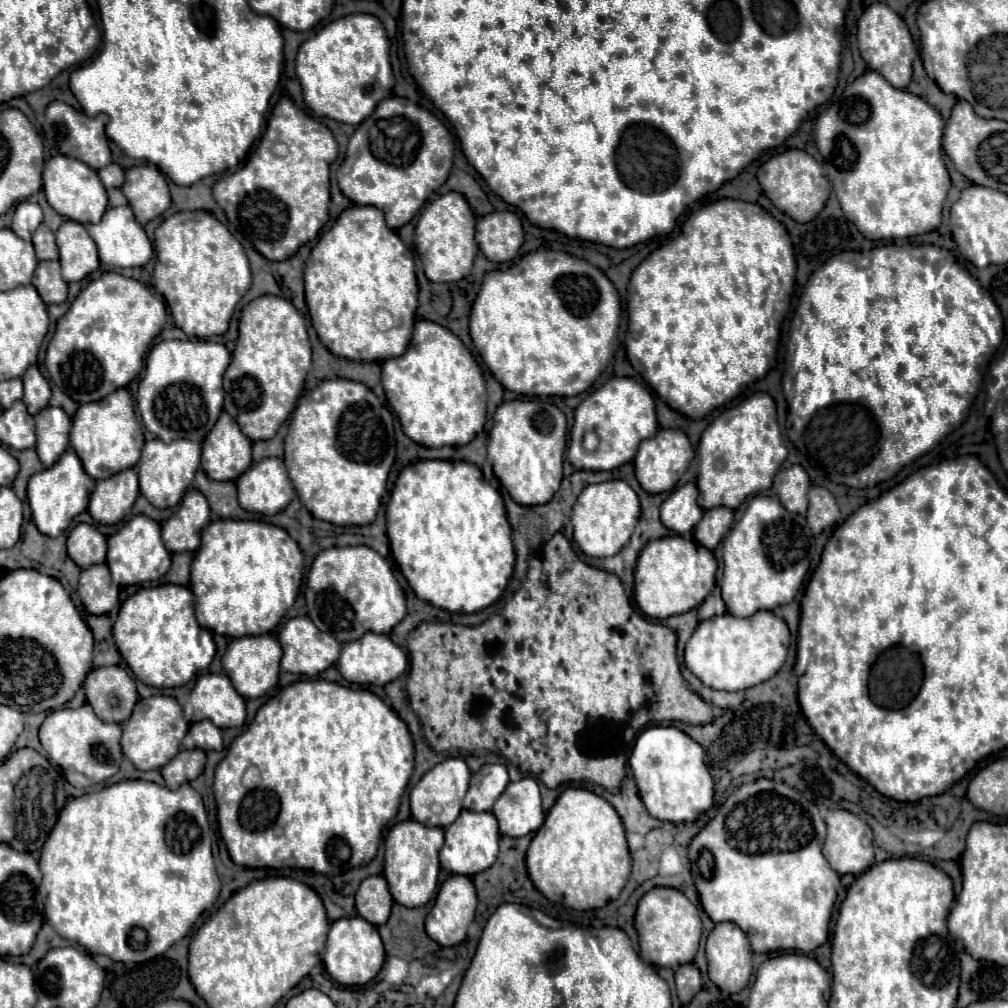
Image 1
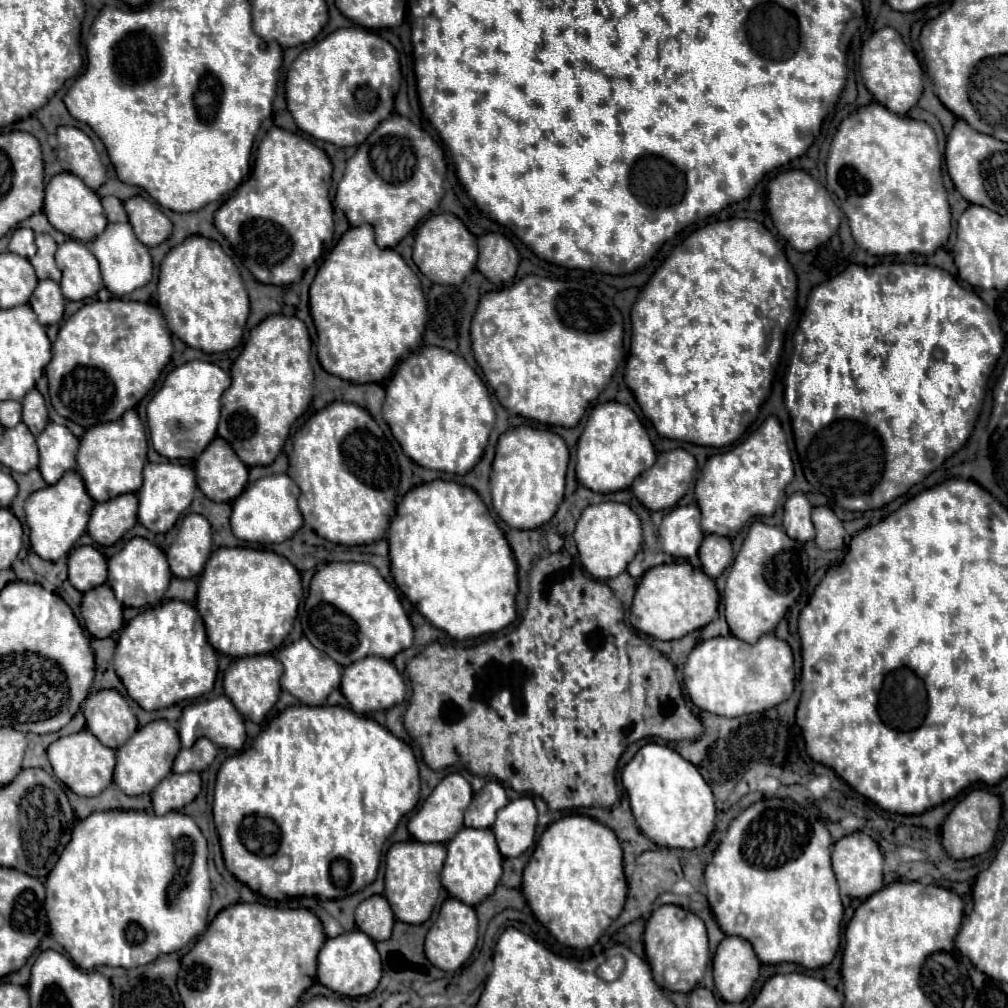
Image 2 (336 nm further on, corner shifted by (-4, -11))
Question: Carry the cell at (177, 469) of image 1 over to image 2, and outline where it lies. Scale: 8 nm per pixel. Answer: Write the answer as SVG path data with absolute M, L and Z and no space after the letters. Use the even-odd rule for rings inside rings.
M148 462L144 466L144 484L138 490L140 524L156 534L168 532L176 524L178 516L190 506L190 502L194 498L194 490L196 490L196 478L194 478L194 470L190 466L172 464L172 462L162 462L162 464Z

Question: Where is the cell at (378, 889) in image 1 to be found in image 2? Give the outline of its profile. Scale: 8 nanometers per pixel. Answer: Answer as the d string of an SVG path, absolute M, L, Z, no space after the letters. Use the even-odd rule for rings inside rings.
M370 896L356 908L356 926L372 940L388 940L394 926L394 914L384 896Z

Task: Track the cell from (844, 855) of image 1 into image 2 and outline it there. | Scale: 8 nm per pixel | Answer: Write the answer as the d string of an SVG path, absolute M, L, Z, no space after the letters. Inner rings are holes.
M854 832L850 836L844 836L834 844L832 850L832 868L836 872L836 880L840 884L840 892L850 898L868 898L870 894L878 892L882 882L882 868L884 868L884 856L878 848L878 844L866 836L864 832Z

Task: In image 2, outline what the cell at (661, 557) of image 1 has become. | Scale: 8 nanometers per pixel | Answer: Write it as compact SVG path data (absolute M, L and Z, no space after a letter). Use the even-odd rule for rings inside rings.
M674 562L650 568L642 576L630 608L630 624L642 634L658 640L678 640L710 624L716 618L716 612L718 590L714 580L702 570L694 570L688 562Z

